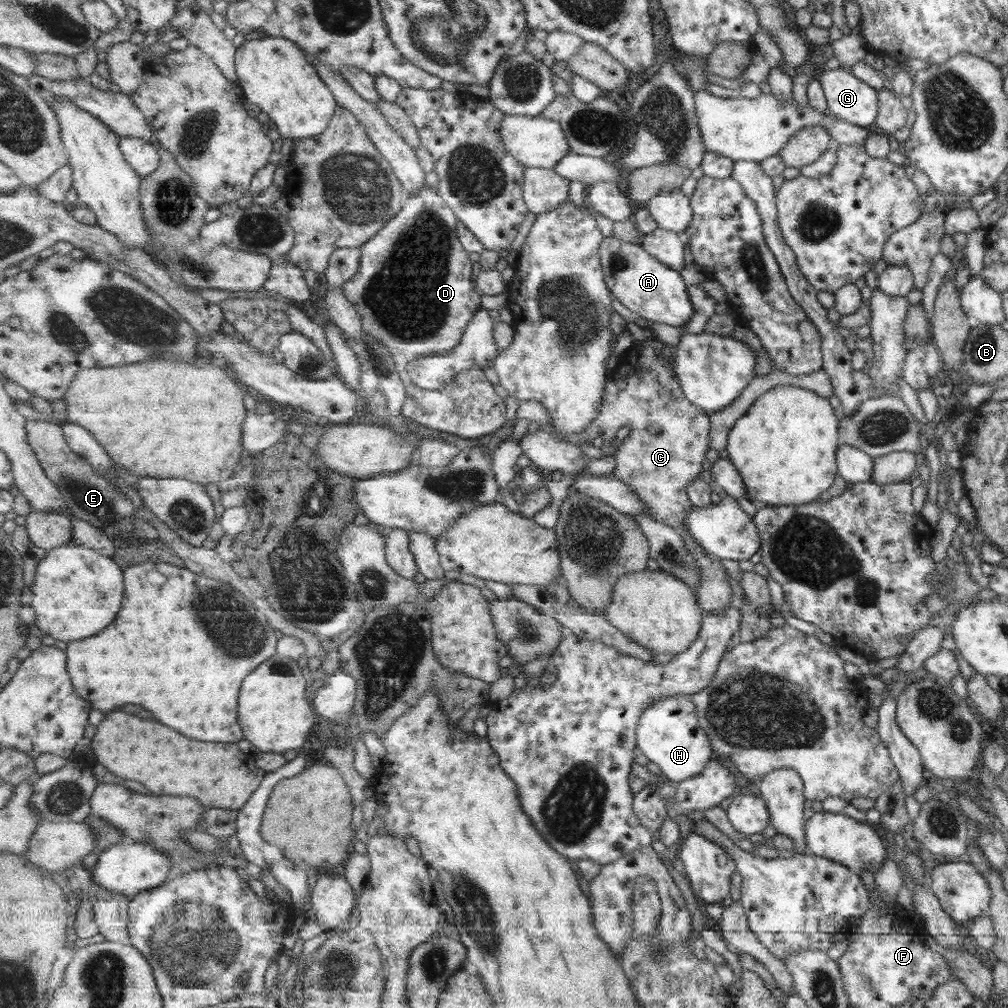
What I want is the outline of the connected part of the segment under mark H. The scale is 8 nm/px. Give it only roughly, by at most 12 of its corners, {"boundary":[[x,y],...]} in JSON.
{"boundary":[[689,694],[652,702],[638,748],[676,783],[702,772],[709,743]]}

